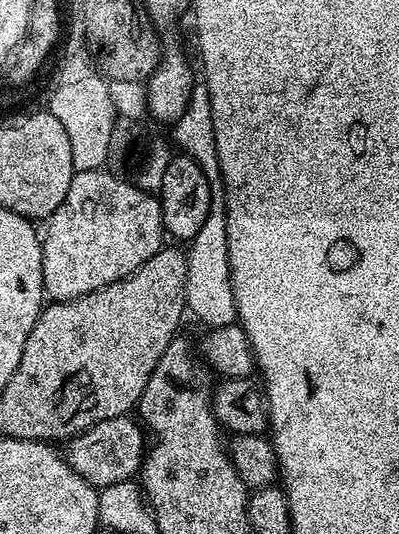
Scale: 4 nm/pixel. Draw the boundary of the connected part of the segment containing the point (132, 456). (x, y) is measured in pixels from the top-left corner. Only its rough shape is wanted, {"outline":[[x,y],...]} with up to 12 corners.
{"outline":[[132,417],[68,440],[67,462],[96,488],[132,480],[147,450]]}

